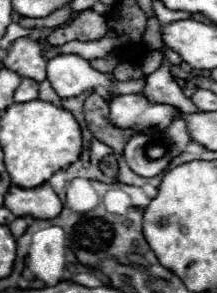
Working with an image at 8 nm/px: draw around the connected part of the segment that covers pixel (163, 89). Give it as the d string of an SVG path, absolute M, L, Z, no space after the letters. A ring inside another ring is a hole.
M163 56L163 64L157 72L147 76L147 84L143 88L143 96L151 102L151 104L171 104L175 108L179 108L185 114L195 114L201 112L189 98L183 96L183 90L175 84L171 72L171 62L167 56Z

